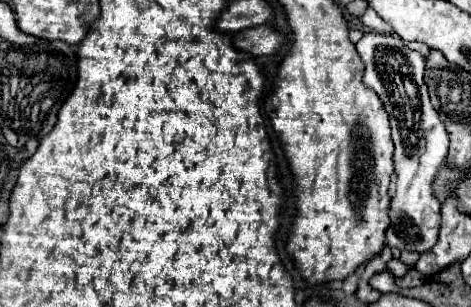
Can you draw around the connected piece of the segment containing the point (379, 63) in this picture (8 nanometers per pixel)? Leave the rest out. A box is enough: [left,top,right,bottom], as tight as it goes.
[356,33,448,253]

